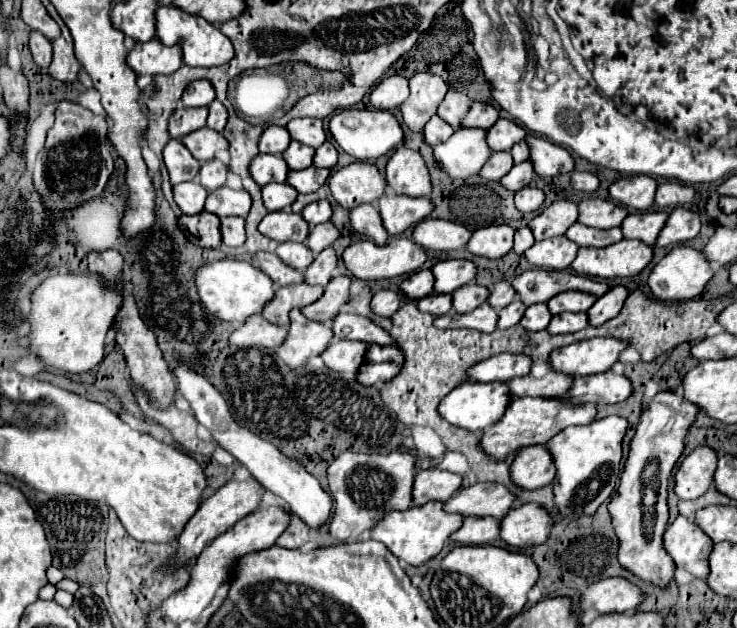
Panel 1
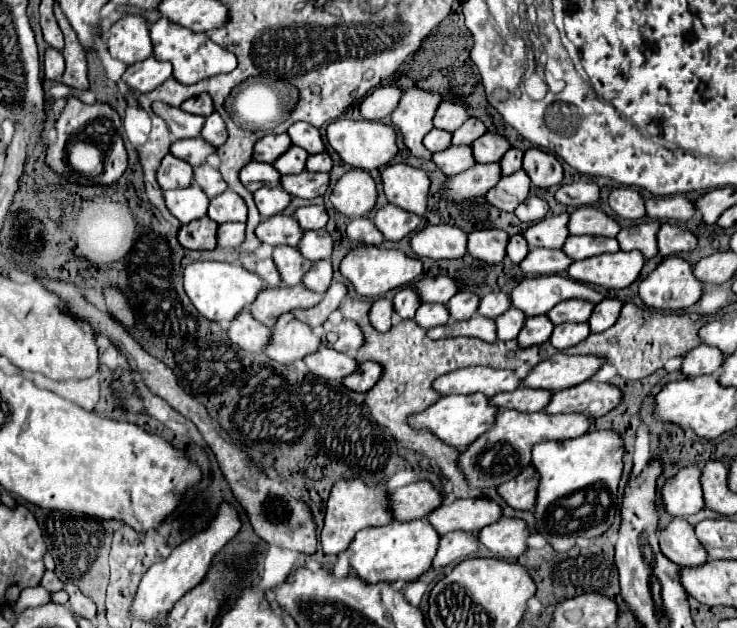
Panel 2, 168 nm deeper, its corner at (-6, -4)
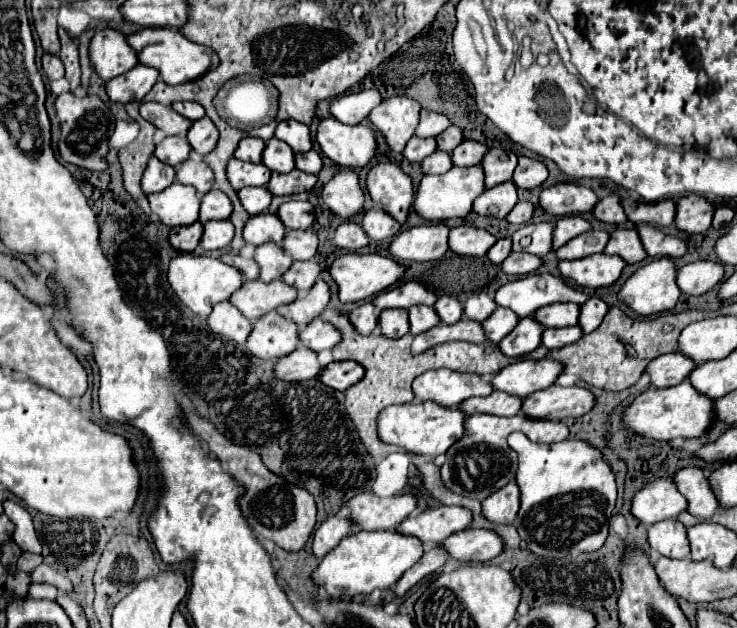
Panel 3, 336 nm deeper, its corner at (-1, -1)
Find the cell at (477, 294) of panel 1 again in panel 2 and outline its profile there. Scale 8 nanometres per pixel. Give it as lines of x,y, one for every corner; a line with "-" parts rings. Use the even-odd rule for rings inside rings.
459,291
457,295
451,297
449,301
449,311
451,315
457,319
457,321
463,321
463,319
471,319
477,309
479,309
479,295
471,293
471,291

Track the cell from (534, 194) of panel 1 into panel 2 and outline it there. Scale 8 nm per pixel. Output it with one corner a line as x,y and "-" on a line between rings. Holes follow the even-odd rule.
527,197
517,209
515,209
515,215
521,219
521,221
541,221
549,211
549,205
545,199
541,197

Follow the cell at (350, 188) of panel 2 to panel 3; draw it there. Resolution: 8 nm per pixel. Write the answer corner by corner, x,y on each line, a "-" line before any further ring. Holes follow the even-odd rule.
352,170
338,172
324,188
322,200
330,208
330,212
338,218
350,218
362,210
364,192
358,184
358,176

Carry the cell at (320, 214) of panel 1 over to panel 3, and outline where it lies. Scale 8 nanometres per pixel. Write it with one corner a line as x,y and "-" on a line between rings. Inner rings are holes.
286,202
278,208
278,218
290,230
306,230
314,222
314,206
310,202

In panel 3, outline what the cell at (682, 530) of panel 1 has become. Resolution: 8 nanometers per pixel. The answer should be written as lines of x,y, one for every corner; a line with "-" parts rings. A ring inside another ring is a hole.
670,518
660,520
648,528
648,544
662,556
668,558
688,558
690,542
686,538
686,528
682,522

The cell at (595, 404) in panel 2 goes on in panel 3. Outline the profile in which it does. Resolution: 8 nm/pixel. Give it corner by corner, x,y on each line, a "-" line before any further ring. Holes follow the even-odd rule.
548,386
522,400
522,412
534,420
564,420
578,418
590,412
594,396
586,388

